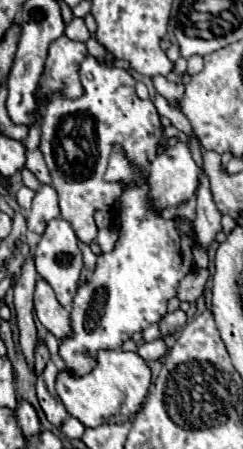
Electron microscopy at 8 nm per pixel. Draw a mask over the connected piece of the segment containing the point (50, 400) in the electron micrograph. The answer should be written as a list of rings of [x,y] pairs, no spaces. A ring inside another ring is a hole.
[[[48,362],[48,366],[44,368],[44,372],[42,372],[40,378],[38,378],[36,390],[38,390],[40,408],[44,410],[48,422],[54,424],[56,428],[60,428],[60,426],[70,418],[70,414],[66,412],[66,408],[62,406],[62,400],[60,400],[58,394],[56,394],[56,388],[54,388],[56,376],[58,376],[56,366],[54,366],[52,362]]]

